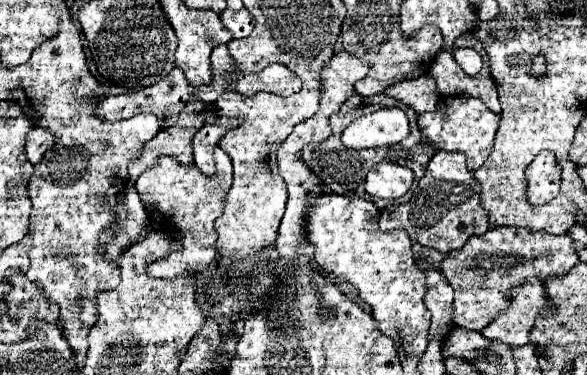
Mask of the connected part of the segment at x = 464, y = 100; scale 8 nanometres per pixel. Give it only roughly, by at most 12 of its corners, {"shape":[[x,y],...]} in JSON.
{"shape":[[442,95],[418,115],[422,143],[464,153],[490,155],[500,115],[480,99]]}

